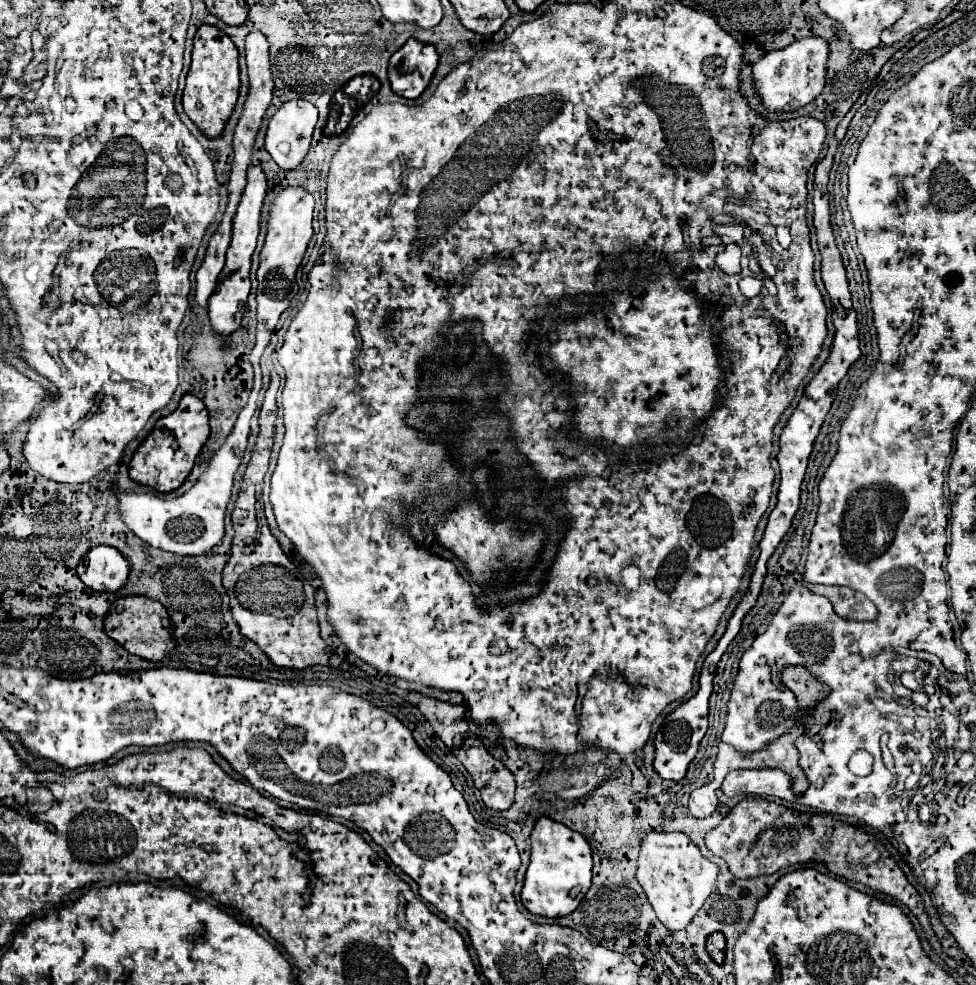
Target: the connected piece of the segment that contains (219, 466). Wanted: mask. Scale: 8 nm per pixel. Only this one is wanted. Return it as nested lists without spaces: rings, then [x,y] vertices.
[[[257,370],[255,376],[255,388],[249,396],[247,406],[243,412],[239,412],[239,418],[227,436],[227,440],[219,446],[215,456],[209,460],[209,468],[201,474],[201,478],[195,482],[193,488],[189,488],[185,494],[177,496],[175,500],[161,500],[155,494],[143,494],[143,492],[117,492],[119,500],[119,514],[125,526],[143,542],[147,542],[153,548],[161,548],[165,552],[175,552],[181,556],[195,556],[209,552],[225,534],[223,520],[225,510],[231,500],[231,488],[233,488],[233,474],[239,468],[239,462],[243,458],[247,438],[249,438],[249,420],[255,412],[257,394],[261,388],[261,376]]]

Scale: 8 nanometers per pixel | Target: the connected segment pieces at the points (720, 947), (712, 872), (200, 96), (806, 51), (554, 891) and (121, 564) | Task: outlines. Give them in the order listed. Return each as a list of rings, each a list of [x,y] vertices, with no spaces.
[[[713,932],[707,938],[707,952],[717,964],[723,964],[723,960],[725,960],[725,936],[721,932]]]
[[[651,832],[641,840],[637,860],[637,880],[643,886],[645,896],[653,906],[657,918],[669,932],[677,932],[687,927],[691,918],[699,912],[699,908],[711,894],[717,874],[719,868],[707,858],[703,858],[699,848],[681,832],[669,834]]]
[[[203,24],[193,38],[193,56],[191,68],[187,74],[187,86],[183,90],[183,108],[185,114],[197,124],[197,128],[215,138],[223,132],[225,122],[229,120],[237,96],[239,96],[239,66],[237,66],[237,48],[231,38],[215,26]]]
[[[801,38],[781,50],[763,54],[753,64],[753,88],[767,112],[791,112],[813,102],[825,86],[825,64],[829,46],[821,38]]]
[[[539,818],[531,832],[531,864],[521,888],[523,906],[539,916],[559,918],[571,914],[591,886],[591,846],[575,830],[551,818]]]
[[[93,546],[79,562],[77,576],[97,592],[117,592],[129,578],[129,562],[111,546]]]

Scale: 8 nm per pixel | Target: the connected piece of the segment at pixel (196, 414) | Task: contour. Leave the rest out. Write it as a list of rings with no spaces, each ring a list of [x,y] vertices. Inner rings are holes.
[[[185,394],[177,406],[177,410],[165,418],[159,418],[153,432],[141,442],[141,446],[135,450],[131,464],[129,464],[129,476],[141,484],[149,486],[157,492],[171,492],[177,490],[183,480],[189,476],[195,458],[203,444],[209,438],[209,414],[205,404],[193,396]]]

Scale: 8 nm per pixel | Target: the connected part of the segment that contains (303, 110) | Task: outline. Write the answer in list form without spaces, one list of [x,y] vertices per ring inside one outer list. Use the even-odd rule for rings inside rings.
[[[291,100],[285,102],[271,118],[265,132],[265,150],[271,154],[271,158],[277,162],[283,170],[293,170],[301,164],[301,160],[307,156],[311,146],[311,134],[317,124],[317,108],[307,100]]]

